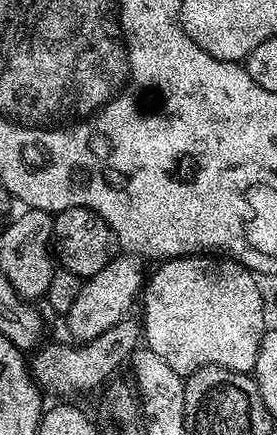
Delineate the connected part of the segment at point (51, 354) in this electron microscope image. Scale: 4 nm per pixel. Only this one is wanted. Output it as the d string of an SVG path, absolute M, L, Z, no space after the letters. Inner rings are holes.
M128 316L121 319L113 328L109 328L109 332L103 332L101 336L82 344L72 344L67 341L68 343L51 342L48 346L40 345L29 358L31 377L34 378L35 385L40 391L47 396L77 394L81 390L98 391L112 377L110 374L122 362L124 365L131 355L140 349L143 337L142 321L138 317Z

